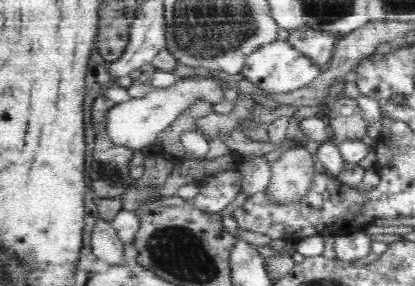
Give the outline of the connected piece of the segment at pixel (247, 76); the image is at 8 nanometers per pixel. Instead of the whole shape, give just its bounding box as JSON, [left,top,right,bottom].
[237,41,322,95]

